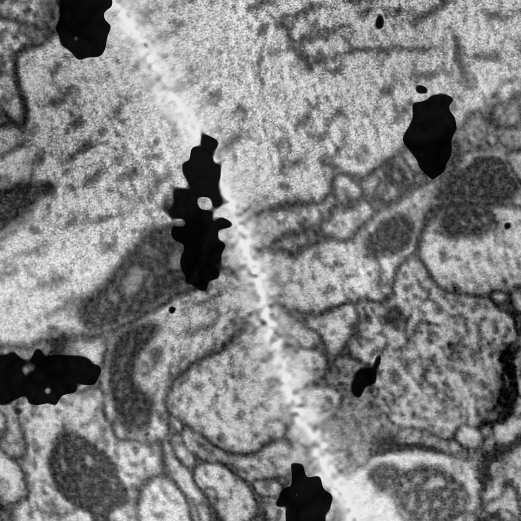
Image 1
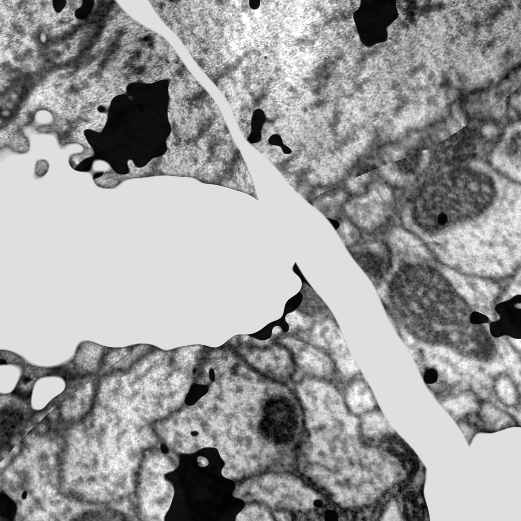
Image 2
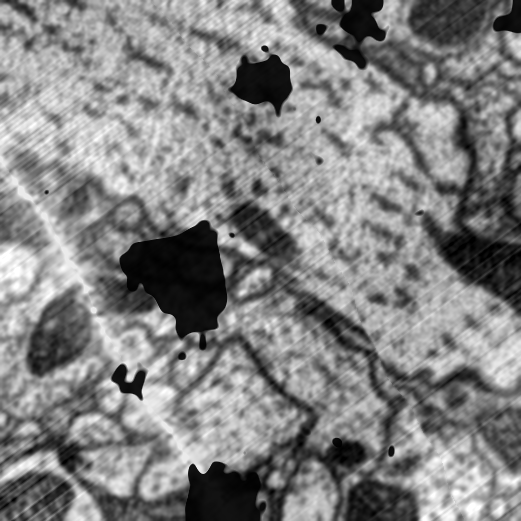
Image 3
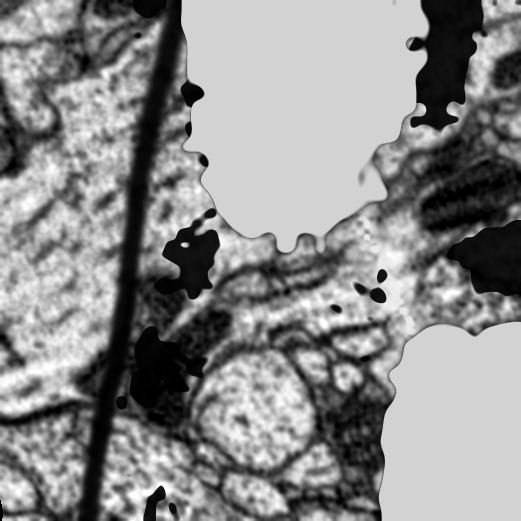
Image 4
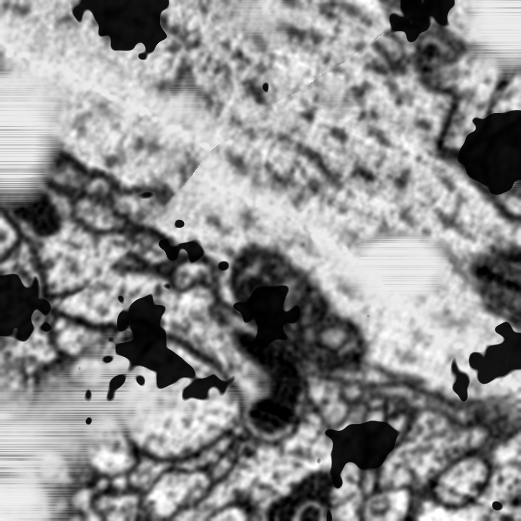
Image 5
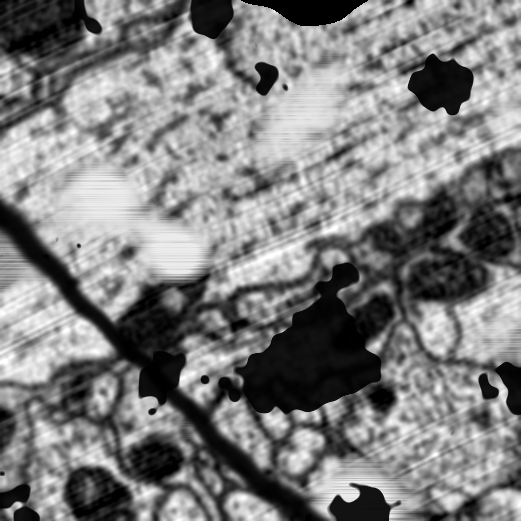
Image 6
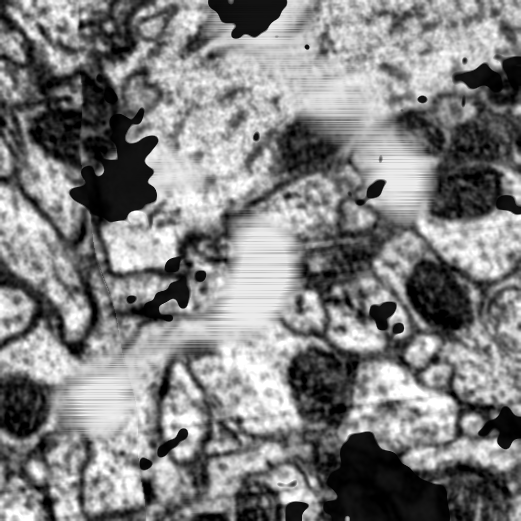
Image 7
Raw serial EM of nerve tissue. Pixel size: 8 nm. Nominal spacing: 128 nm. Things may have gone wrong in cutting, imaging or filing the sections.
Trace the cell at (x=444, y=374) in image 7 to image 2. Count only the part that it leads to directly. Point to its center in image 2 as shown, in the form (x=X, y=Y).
(x=377, y=425)

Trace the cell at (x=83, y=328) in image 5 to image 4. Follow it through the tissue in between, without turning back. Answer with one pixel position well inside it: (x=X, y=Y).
(x=360, y=345)

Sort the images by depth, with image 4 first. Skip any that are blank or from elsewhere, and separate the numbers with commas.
4, 5, 1, 6, 3, 2, 7

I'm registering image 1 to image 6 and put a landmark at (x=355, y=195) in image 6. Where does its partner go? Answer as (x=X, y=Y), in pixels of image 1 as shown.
(x=365, y=125)

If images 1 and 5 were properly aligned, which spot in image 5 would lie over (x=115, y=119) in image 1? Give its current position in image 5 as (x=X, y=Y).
(x=344, y=154)

